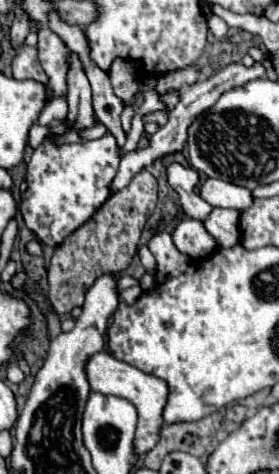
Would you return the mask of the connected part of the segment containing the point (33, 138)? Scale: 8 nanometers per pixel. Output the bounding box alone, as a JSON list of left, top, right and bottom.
[28,123,49,148]

